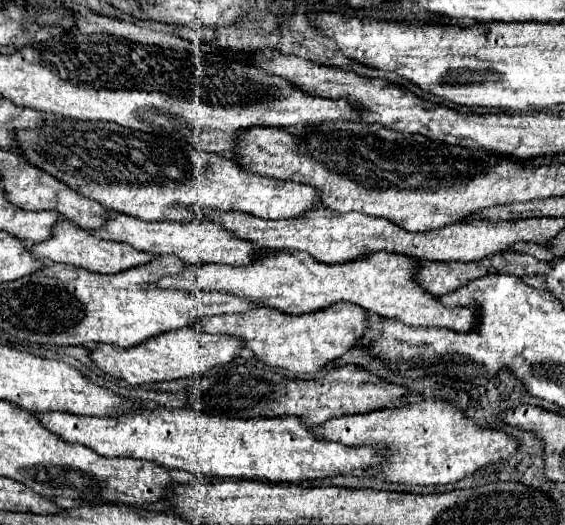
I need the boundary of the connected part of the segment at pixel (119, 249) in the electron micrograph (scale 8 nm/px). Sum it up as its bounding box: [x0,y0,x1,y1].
[31,220,155,274]

